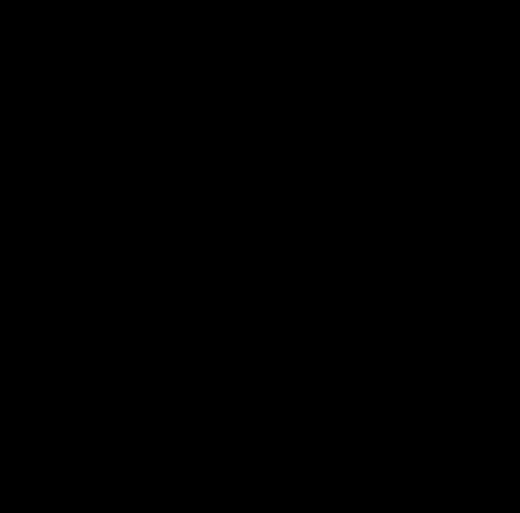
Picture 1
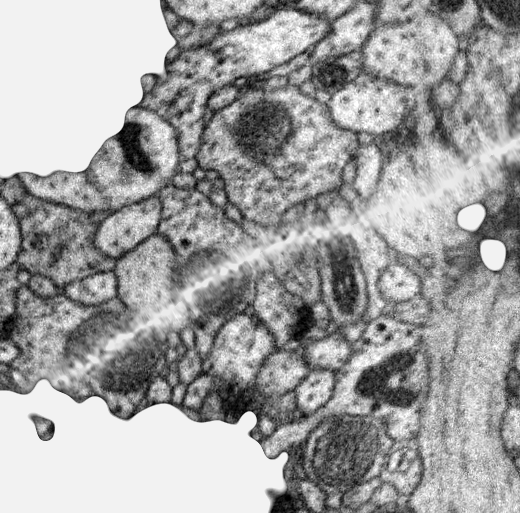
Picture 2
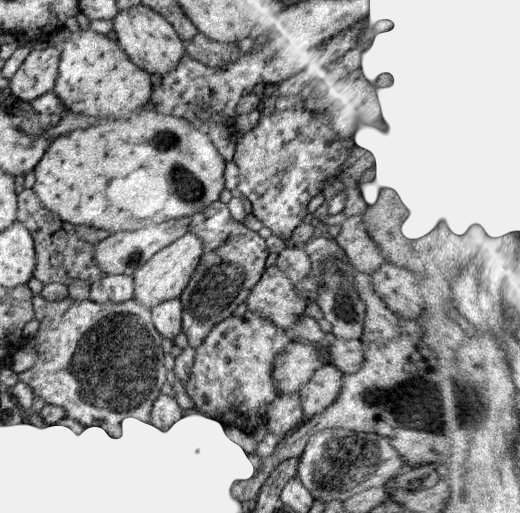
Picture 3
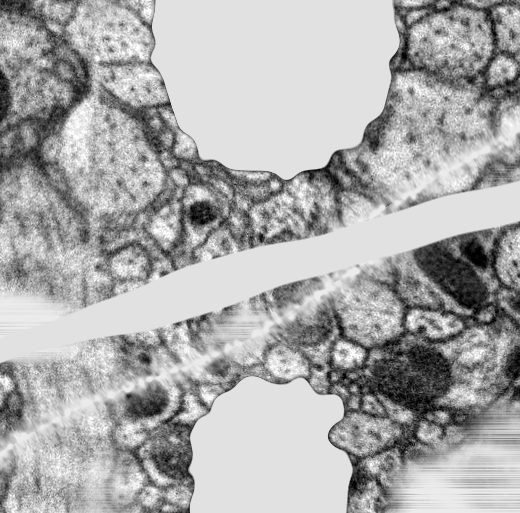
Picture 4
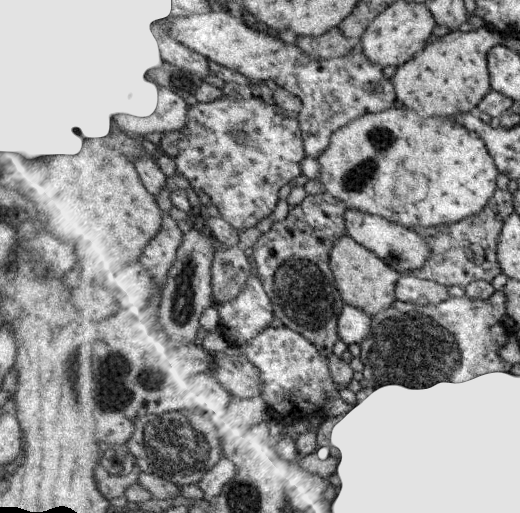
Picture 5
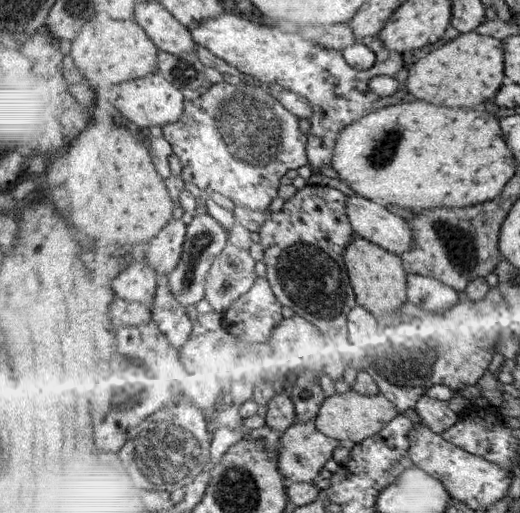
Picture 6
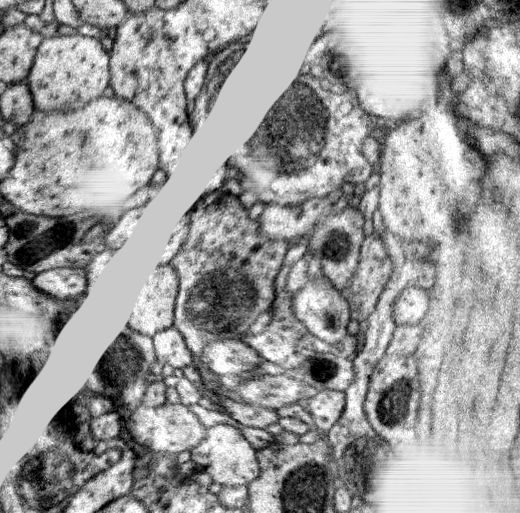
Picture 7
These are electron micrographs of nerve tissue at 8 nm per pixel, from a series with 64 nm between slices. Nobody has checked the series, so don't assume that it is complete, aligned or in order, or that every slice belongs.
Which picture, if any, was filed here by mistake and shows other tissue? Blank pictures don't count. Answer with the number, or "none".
none

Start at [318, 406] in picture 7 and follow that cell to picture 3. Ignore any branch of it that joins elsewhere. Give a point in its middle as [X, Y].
[318, 393]

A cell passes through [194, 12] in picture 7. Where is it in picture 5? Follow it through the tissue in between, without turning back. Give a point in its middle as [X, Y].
[332, 92]

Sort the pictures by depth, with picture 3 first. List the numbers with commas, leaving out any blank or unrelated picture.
3, 5, 2, 6, 4, 7

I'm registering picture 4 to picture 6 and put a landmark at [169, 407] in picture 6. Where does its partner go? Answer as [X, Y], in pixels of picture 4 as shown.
[185, 414]

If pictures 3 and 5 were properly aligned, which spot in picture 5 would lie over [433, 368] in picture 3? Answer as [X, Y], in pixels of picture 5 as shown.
[94, 339]

